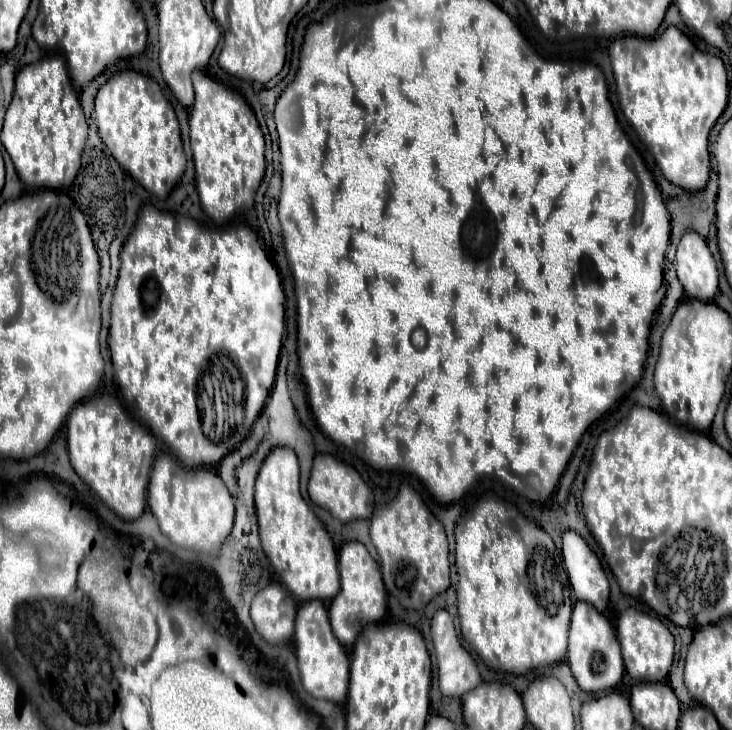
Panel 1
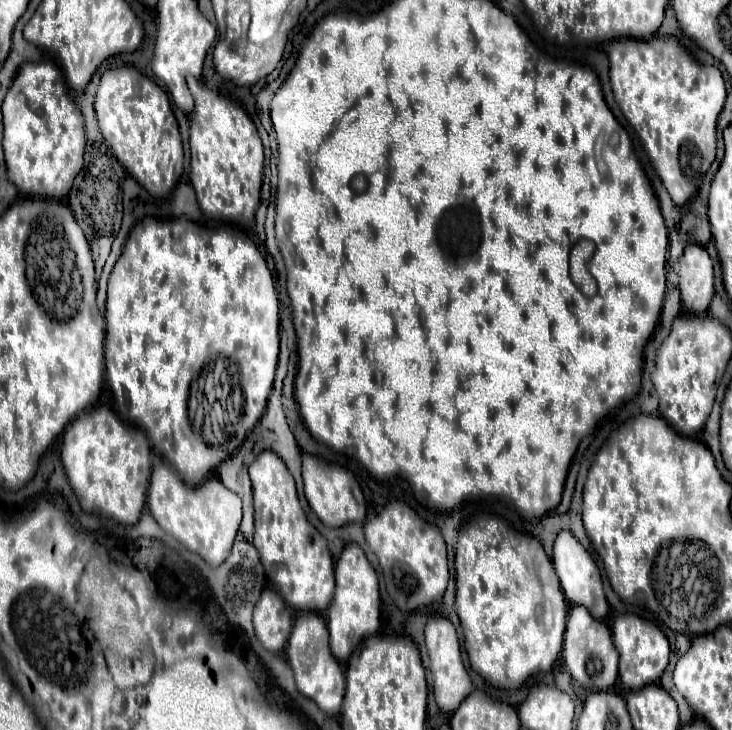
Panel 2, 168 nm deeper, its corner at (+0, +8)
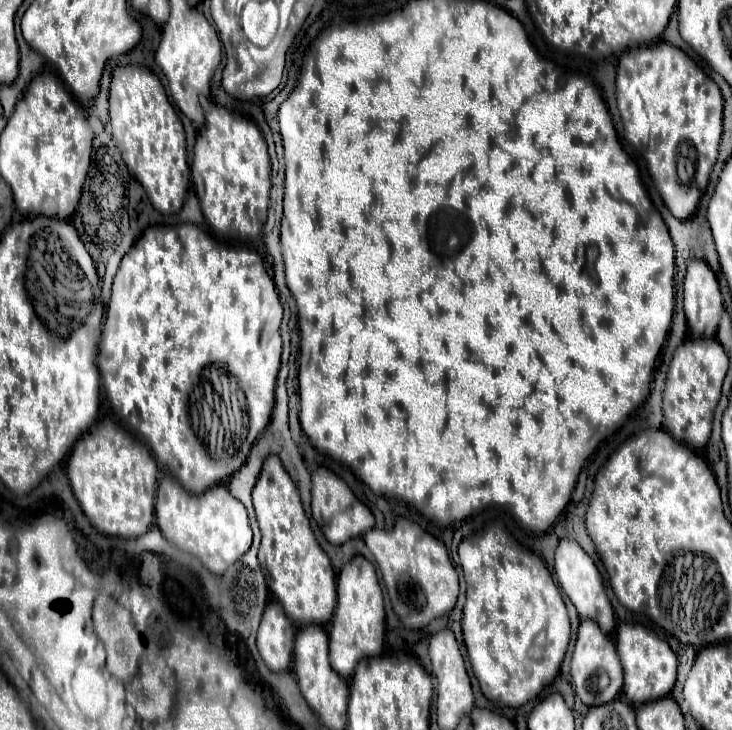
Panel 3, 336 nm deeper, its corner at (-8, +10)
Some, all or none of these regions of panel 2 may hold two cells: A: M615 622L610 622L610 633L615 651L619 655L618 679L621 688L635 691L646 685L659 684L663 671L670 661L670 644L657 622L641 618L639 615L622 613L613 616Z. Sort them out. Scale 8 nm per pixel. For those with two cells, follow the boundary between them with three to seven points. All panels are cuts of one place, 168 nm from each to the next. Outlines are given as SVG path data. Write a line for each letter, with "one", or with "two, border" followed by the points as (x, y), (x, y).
A: one

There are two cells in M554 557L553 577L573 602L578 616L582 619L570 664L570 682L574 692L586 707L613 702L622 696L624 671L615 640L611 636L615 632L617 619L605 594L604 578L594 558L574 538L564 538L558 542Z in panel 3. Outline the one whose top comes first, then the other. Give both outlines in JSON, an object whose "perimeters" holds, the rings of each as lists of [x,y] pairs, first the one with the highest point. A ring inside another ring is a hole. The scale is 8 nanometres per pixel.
{"perimeters":[[[[571,537],[564,538],[558,542],[554,557],[553,577],[569,600],[575,605],[576,611],[579,613],[578,616],[581,619],[591,619],[597,622],[602,633],[613,634],[617,626],[617,619],[614,609],[611,607],[611,602],[609,602],[607,594],[605,594],[604,578],[602,578],[600,569],[593,560],[594,558],[585,552],[582,546]]],[[[582,619],[580,624],[570,664],[570,682],[574,692],[586,707],[613,702],[621,698],[624,683],[624,671],[615,640],[613,636],[602,633],[597,622],[591,619]]]]}

